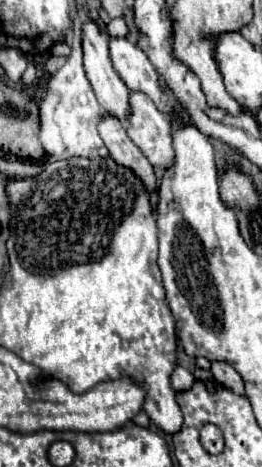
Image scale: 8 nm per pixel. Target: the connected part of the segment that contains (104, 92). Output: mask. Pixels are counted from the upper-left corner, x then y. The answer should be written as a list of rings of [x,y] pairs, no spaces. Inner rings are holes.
[[[95,21],[83,23],[81,47],[83,47],[83,67],[85,75],[95,91],[95,97],[103,111],[113,111],[121,121],[125,119],[125,95],[129,89],[121,77],[113,71],[109,63],[109,35],[101,31]]]

